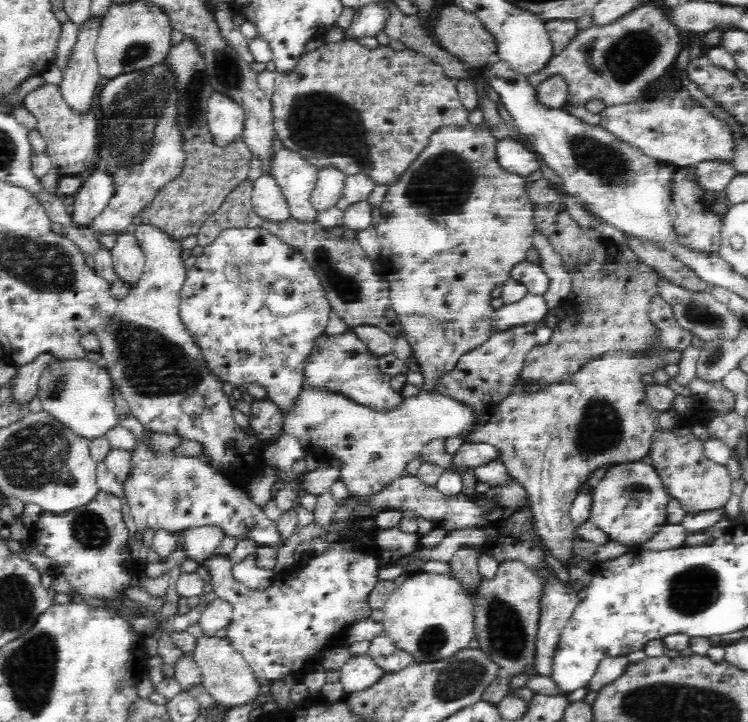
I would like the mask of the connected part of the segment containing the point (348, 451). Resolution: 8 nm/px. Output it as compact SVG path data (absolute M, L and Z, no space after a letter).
M308 382L303 384L298 396L294 398L294 406L290 406L290 410L281 410L283 432L294 435L308 452L325 459L333 457L341 460L343 465L340 479L348 487L348 492L352 496L364 497L379 494L393 480L402 477L406 464L418 459L421 450L430 441L460 437L462 433L472 432L480 422L480 414L469 403L434 390L422 391L416 396L405 398L397 409L383 413L362 406L362 403L354 402L341 392L328 390L324 386L310 386Z

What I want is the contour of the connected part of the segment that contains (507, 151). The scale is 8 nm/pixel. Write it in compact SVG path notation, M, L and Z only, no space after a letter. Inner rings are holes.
M512 138L498 140L495 152L497 162L506 172L526 178L529 174L540 171L540 156L533 150L526 150Z

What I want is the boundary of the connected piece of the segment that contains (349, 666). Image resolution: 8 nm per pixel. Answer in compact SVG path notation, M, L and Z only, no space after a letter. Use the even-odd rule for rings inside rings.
M366 654L352 656L339 670L339 681L347 694L358 690L366 690L372 684L378 682L385 673L374 659Z

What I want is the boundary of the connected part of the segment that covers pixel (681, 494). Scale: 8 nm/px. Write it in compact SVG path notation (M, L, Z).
M656 424L651 436L650 456L646 461L660 475L664 491L674 498L686 513L722 509L732 495L731 475L725 465L719 465L704 455L704 442L692 433L676 436L661 432Z

